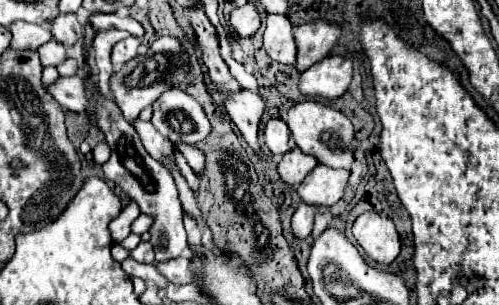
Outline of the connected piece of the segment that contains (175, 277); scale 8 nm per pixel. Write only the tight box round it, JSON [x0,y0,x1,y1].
[154,251,192,285]

